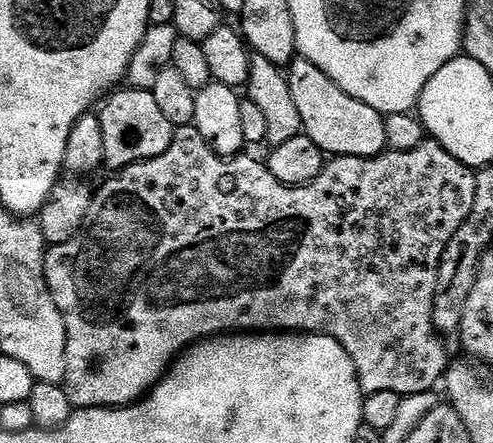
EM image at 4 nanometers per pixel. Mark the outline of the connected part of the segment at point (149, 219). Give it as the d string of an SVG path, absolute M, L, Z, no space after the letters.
M194 125L175 128L175 136L169 145L169 149L165 149L165 153L161 153L161 157L153 157L146 159L140 163L134 163L128 167L116 170L115 175L103 188L95 191L93 201L89 205L89 213L85 217L85 221L81 225L81 229L69 241L64 243L56 243L44 254L43 257L43 275L47 278L47 292L53 297L53 301L57 305L57 309L62 313L65 321L65 333L67 334L67 344L65 345L65 377L62 386L67 391L67 396L71 402L72 408L82 409L85 407L129 407L132 403L139 402L150 392L151 388L167 374L169 368L174 364L175 360L187 350L188 347L199 342L200 339L214 337L220 333L318 333L333 337L345 349L345 353L349 353L349 357L353 361L353 365L357 369L357 381L362 389L364 396L373 393L381 393L388 391L389 393L397 393L400 397L404 395L412 395L413 393L425 393L440 386L441 380L446 376L449 366L449 358L447 359L447 347L443 344L444 336L436 332L435 322L433 321L433 301L437 293L437 273L441 265L441 257L445 253L445 244L453 237L453 233L457 233L457 229L461 229L461 225L469 217L469 213L473 209L473 193L477 193L477 185L475 184L475 171L470 167L466 167L461 161L457 161L457 157L453 157L453 153L449 153L434 141L424 141L417 145L415 149L409 152L397 152L390 149L381 155L373 157L345 157L344 155L332 158L330 161L324 162L323 172L311 183L302 185L292 185L277 181L277 177L273 177L273 173L268 169L266 162L250 159L247 153L240 153L230 157L218 155L205 141L205 137L201 137L201 133L197 133Z

